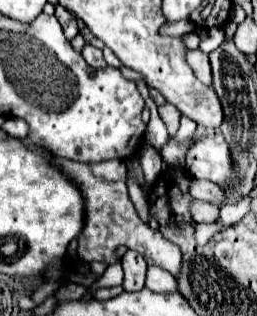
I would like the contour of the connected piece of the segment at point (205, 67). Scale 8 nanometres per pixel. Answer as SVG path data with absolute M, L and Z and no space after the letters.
M193 49L187 53L187 63L191 65L195 77L205 83L211 85L211 63L209 63L209 55L205 55L201 49Z

